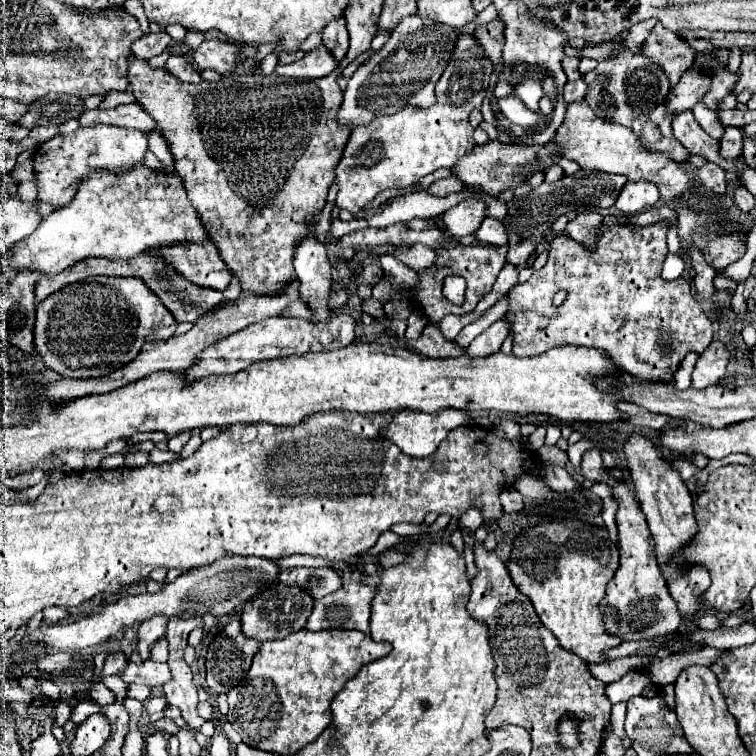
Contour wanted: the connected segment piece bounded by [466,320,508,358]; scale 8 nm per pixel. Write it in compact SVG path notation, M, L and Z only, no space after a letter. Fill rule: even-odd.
M498 320L490 328L486 328L480 336L474 338L474 342L466 348L466 356L484 358L488 354L496 354L506 338L508 338L508 328L502 320Z

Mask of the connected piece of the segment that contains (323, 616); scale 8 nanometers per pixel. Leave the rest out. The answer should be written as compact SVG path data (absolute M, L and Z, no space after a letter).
M344 584L342 590L314 600L312 614L308 616L308 630L326 628L354 628L370 634L370 602L376 588L368 584Z

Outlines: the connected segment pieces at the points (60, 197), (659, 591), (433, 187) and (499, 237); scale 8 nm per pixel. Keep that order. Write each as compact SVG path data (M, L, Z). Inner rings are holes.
M100 124L92 128L78 128L68 136L54 136L52 140L40 144L34 152L34 178L38 186L38 202L62 208L76 194L76 188L82 178L90 176L94 170L124 172L136 164L142 164L146 148L148 136L144 132L120 126Z
M592 448L584 454L582 474L588 480L612 484L614 486L612 492L618 500L616 524L618 524L618 538L620 538L620 568L616 570L616 576L610 580L608 590L606 590L606 598L602 602L606 614L608 614L608 606L616 606L618 618L612 620L610 616L606 616L606 630L610 634L620 636L622 640L644 640L644 638L654 638L660 634L674 632L680 626L680 612L676 608L676 602L668 594L668 586L666 586L662 572L658 570L654 540L650 536L644 512L640 510L634 492L624 482L614 482L606 474L604 464L602 464L602 456L596 448Z
M442 178L442 180L436 180L436 182L430 184L428 194L432 194L432 196L440 196L440 198L446 198L448 194L460 192L462 186L464 186L464 184L462 184L458 178Z
M486 218L480 228L476 230L476 240L478 242L488 242L488 244L496 244L496 246L506 246L508 236L506 236L506 226L496 220L496 218Z

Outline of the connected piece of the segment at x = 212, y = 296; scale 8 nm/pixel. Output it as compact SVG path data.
M148 250L146 254L138 254L136 258L128 258L128 260L108 260L108 258L86 258L84 262L74 264L72 268L52 276L52 274L42 274L40 282L36 284L36 304L40 304L42 300L46 300L52 292L58 292L60 288L64 288L70 282L81 282L84 276L96 276L96 274L104 274L104 276L138 276L146 282L146 286L162 300L162 304L174 314L176 322L194 322L198 320L202 314L206 314L210 308L216 308L224 296L218 290L212 288L202 288L196 286L188 280L184 280L180 274L176 274L176 270L172 270L172 266L168 266L164 260L152 256L154 250Z

